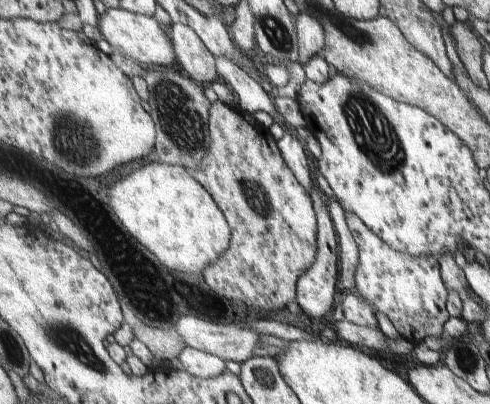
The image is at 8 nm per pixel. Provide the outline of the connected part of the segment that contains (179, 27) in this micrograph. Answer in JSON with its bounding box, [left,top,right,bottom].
[171,23,219,85]

